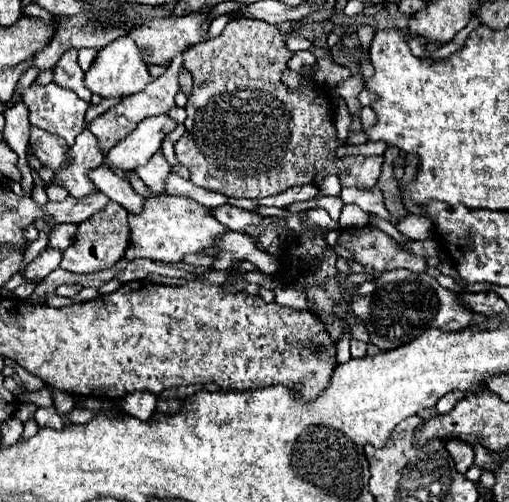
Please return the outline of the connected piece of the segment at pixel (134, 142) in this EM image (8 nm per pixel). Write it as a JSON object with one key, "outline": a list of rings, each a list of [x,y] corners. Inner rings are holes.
{"outline":[[[167,115],[143,119],[135,127],[135,131],[131,131],[121,143],[109,149],[109,153],[105,155],[107,167],[133,171],[139,165],[145,165],[151,159],[151,155],[161,147],[165,135],[175,127],[175,121]]]}

